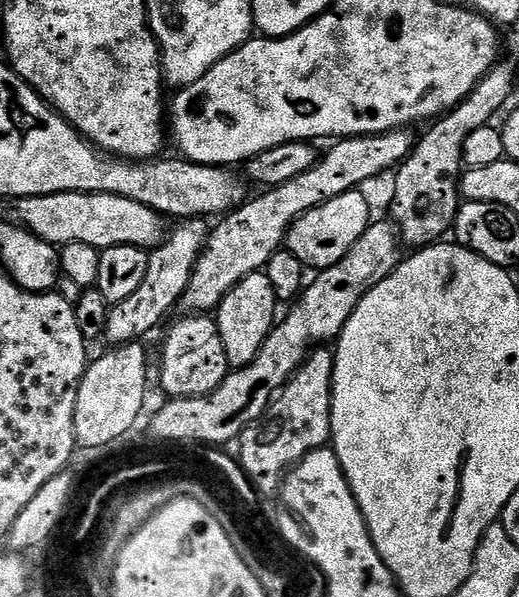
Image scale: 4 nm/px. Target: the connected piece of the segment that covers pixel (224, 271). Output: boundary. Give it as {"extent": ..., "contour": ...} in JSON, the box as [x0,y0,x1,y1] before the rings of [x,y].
{"extent":[179,128,414,312],"contour":[[[408,128],[387,130],[384,134],[361,134],[355,138],[342,138],[328,150],[328,155],[321,157],[302,176],[294,176],[281,186],[274,186],[260,192],[257,198],[249,197],[243,204],[227,216],[221,217],[217,226],[211,229],[208,244],[200,251],[200,259],[196,262],[194,272],[190,276],[190,284],[186,284],[186,292],[180,298],[179,309],[184,312],[212,312],[219,307],[220,301],[227,296],[246,276],[259,274],[267,266],[270,256],[275,250],[285,245],[288,230],[299,214],[310,212],[321,206],[326,200],[334,200],[334,196],[342,196],[346,192],[363,187],[363,182],[376,178],[379,174],[395,171],[407,160],[414,149],[414,134]]]}

